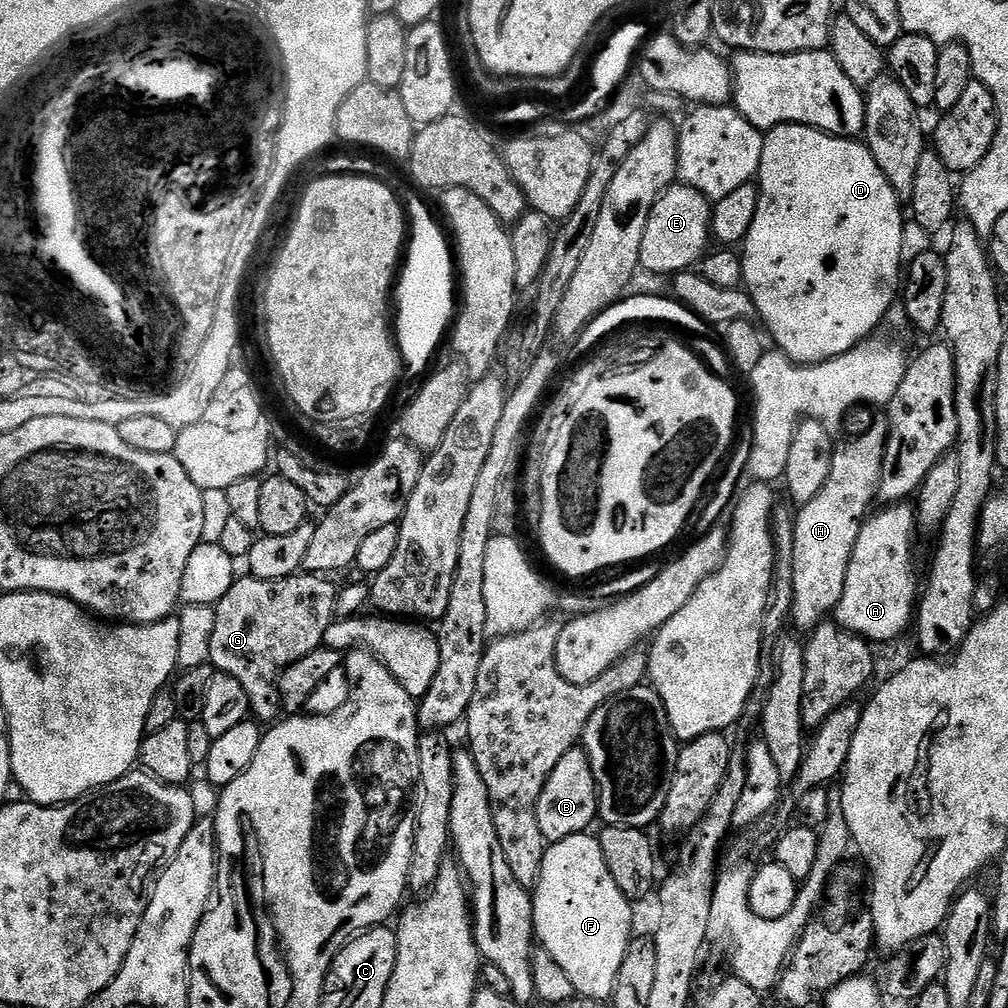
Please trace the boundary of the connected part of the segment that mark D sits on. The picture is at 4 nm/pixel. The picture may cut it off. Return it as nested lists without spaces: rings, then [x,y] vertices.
[[[779,124],[764,137],[758,187],[760,189],[758,210],[754,210],[754,222],[750,222],[750,230],[742,245],[744,261],[742,284],[754,302],[759,323],[763,325],[766,332],[768,327],[768,332],[776,343],[773,345],[796,364],[821,364],[830,358],[838,358],[846,354],[857,344],[863,344],[875,333],[872,331],[893,311],[892,303],[895,300],[897,303],[898,289],[902,284],[902,261],[905,259],[904,216],[900,213],[902,200],[892,189],[890,182],[886,182],[886,174],[878,170],[878,162],[874,162],[874,154],[870,154],[868,145],[856,138],[832,136],[829,132],[823,132],[805,124]]]

